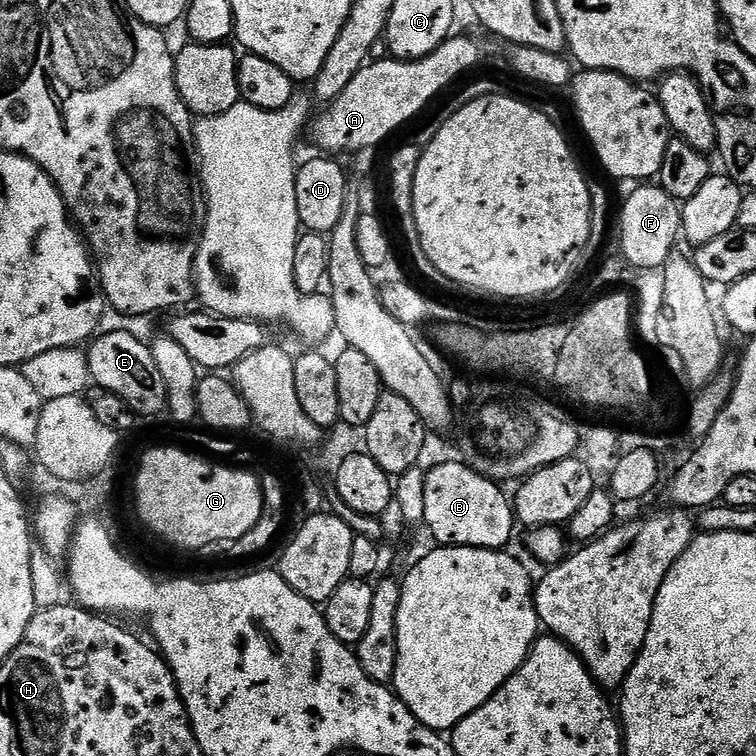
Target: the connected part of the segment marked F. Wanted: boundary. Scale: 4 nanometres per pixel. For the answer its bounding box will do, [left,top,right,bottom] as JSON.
[619,186,682,270]

